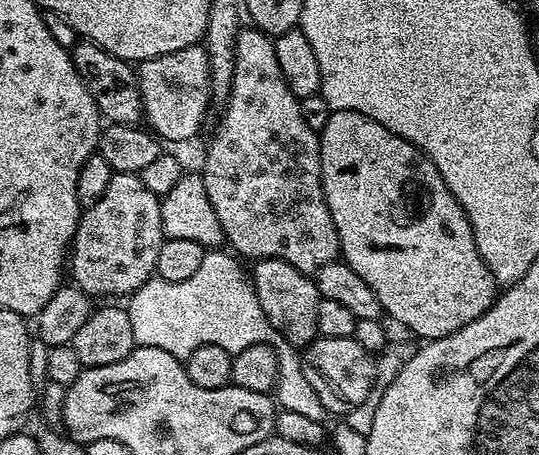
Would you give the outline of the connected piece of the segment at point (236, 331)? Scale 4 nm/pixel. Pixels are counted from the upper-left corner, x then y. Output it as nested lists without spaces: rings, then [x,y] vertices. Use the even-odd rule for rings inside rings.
[[[209,249],[199,269],[185,281],[148,279],[127,299],[136,346],[163,349],[163,353],[171,353],[184,361],[199,349],[199,345],[219,345],[219,349],[227,349],[230,355],[235,356],[250,345],[270,343],[279,357],[275,399],[280,410],[325,423],[326,409],[303,374],[298,348],[292,347],[267,321],[263,305],[259,305],[259,297],[255,297],[250,272],[246,268],[244,271],[240,262],[242,260],[228,250]]]

